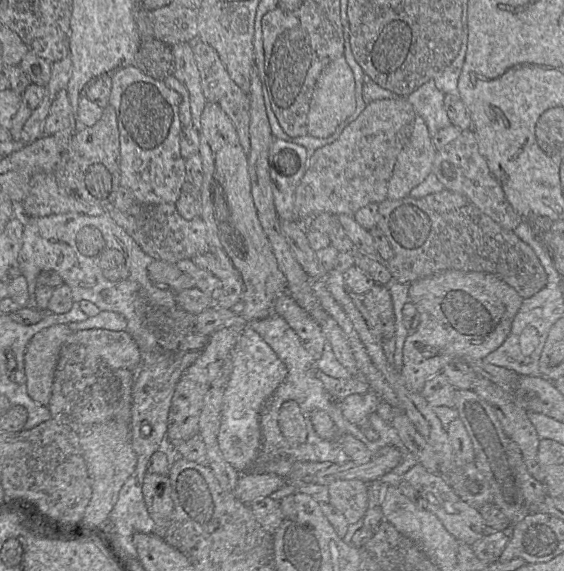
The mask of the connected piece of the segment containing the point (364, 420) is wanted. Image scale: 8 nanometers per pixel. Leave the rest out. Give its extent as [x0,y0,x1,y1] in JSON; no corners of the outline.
[339,390,380,440]

